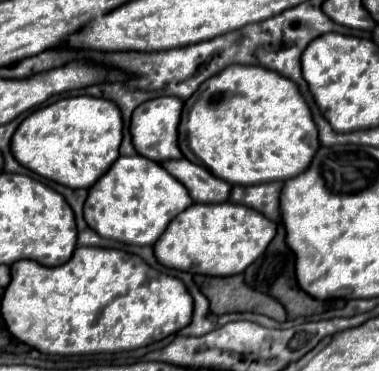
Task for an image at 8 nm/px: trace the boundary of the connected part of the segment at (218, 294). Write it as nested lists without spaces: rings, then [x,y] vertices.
[[[196,274],[194,282],[210,300],[210,308],[218,316],[228,312],[258,312],[278,322],[286,320],[284,306],[272,296],[248,288],[244,284],[242,274],[230,278],[210,278],[210,276]]]

